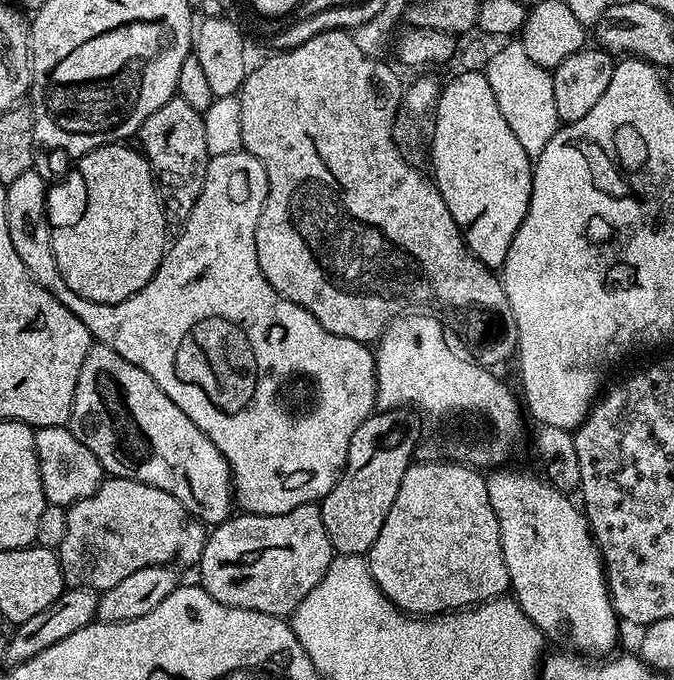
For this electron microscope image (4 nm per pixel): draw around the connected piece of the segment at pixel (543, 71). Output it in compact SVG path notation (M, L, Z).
M504 42L500 49L493 51L488 58L486 75L490 82L490 90L494 90L494 102L498 102L498 110L502 110L502 118L506 118L506 126L514 130L514 138L518 138L522 150L530 158L535 158L546 150L546 142L554 138L554 134L562 127L558 118L558 105L554 103L554 82L549 69L538 66L522 50L519 42Z

